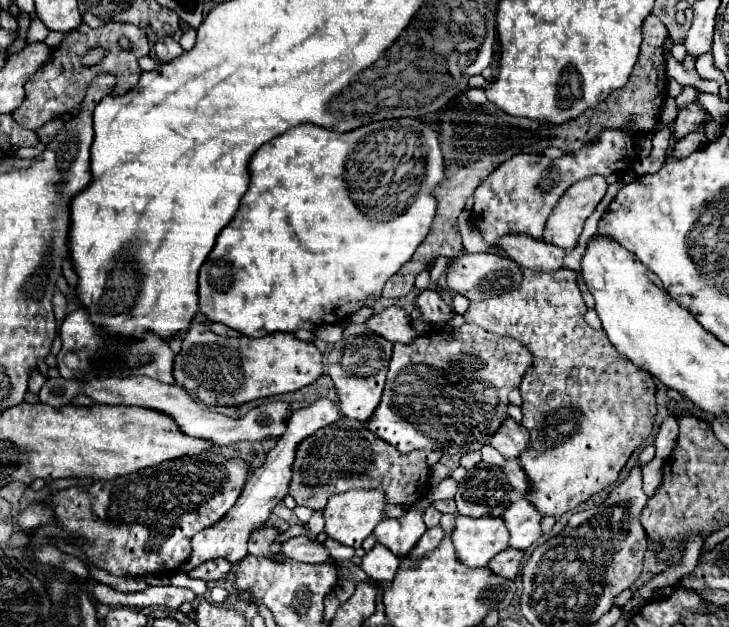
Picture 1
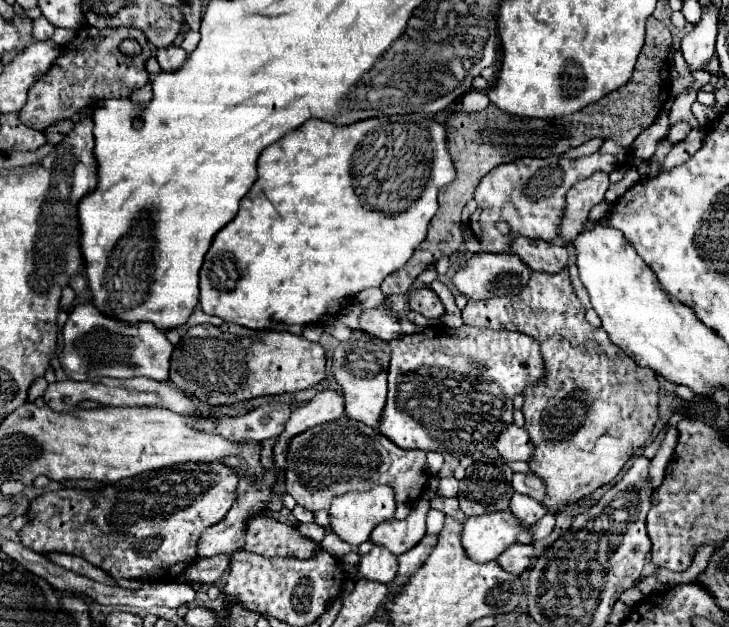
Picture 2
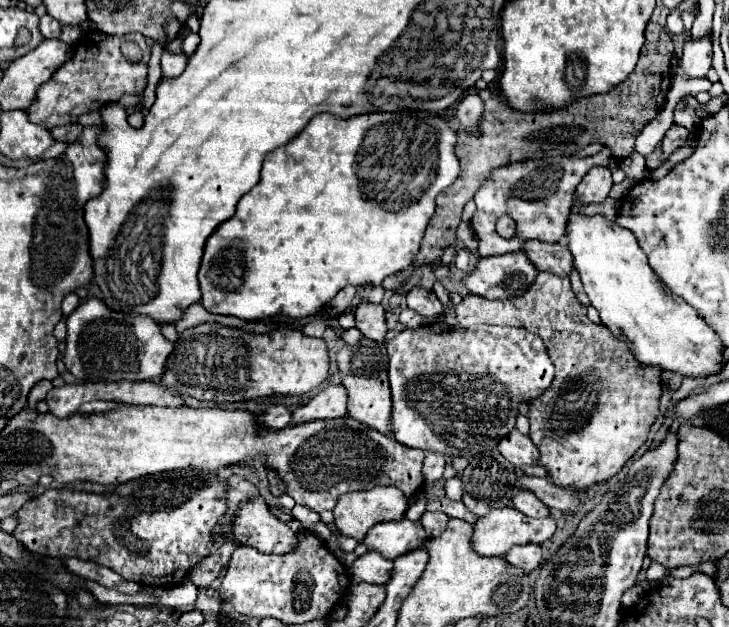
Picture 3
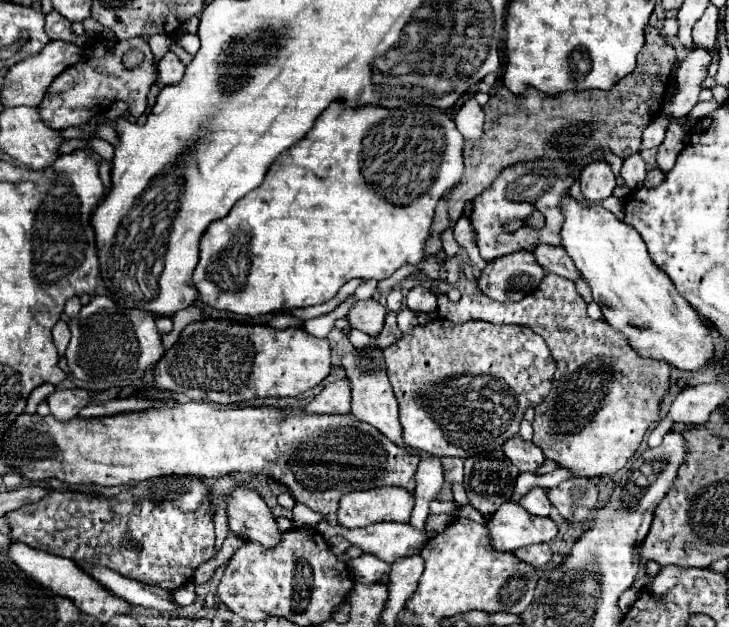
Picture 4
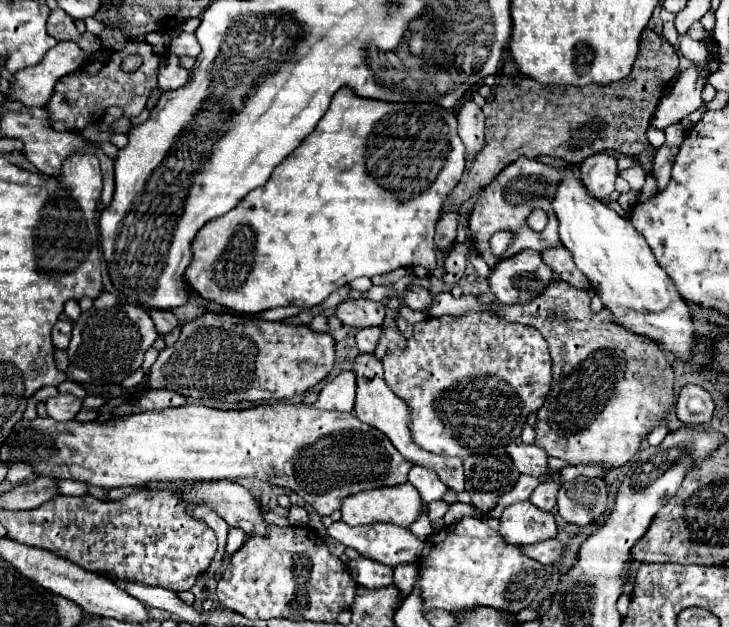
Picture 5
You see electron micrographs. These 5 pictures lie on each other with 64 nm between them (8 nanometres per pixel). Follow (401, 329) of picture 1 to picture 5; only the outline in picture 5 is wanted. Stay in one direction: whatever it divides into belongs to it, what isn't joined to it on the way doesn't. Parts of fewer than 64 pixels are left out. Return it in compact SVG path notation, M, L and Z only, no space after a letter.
M346 298L336 306L334 316L344 326L354 326L354 328L380 326L386 316L386 306L382 302L372 302L366 298Z

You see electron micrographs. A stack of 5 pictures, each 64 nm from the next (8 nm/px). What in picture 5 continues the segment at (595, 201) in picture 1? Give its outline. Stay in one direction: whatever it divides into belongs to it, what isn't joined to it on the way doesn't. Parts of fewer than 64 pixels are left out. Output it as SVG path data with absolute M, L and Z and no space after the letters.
M610 154L590 156L580 164L582 182L598 200L606 200L614 192L614 182L618 176L618 162Z

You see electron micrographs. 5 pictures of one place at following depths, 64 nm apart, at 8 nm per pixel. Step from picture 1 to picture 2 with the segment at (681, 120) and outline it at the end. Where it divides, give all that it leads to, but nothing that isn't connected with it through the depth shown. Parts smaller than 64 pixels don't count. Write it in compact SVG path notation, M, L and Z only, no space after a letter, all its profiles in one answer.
M678 122L678 124L674 124L674 126L670 126L670 130L668 130L668 144L670 146L676 146L680 140L684 140L686 136L688 136L688 132L690 132L692 128L688 126L688 124L684 124L684 122Z

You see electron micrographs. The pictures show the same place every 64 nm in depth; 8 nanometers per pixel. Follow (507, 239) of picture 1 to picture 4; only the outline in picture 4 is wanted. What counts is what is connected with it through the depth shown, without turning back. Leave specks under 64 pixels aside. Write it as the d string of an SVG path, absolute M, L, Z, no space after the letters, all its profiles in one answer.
M538 244L534 248L534 254L536 254L536 260L538 264L546 270L546 272L552 272L552 274L558 274L562 278L568 278L572 282L580 280L580 272L578 268L574 266L572 258L566 254L566 250L562 246L548 246L548 244Z

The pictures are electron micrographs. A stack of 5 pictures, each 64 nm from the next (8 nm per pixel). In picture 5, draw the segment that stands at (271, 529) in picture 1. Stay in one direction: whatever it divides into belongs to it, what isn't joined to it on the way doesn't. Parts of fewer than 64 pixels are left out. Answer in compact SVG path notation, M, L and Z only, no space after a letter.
M208 480L208 482L192 482L192 484L184 484L182 490L178 490L180 498L190 504L208 504L218 516L222 516L230 526L242 528L246 534L266 534L266 522L260 516L260 506L256 502L256 498L240 484L236 482L228 482L228 480Z

